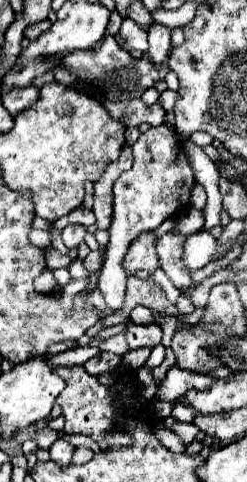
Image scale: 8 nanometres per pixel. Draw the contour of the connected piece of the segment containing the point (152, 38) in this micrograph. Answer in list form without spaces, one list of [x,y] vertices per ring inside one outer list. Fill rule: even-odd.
[[[154,23],[150,29],[148,29],[148,43],[150,43],[150,49],[148,49],[148,57],[152,63],[160,65],[168,59],[170,55],[170,29],[164,27],[164,25],[158,25]]]

